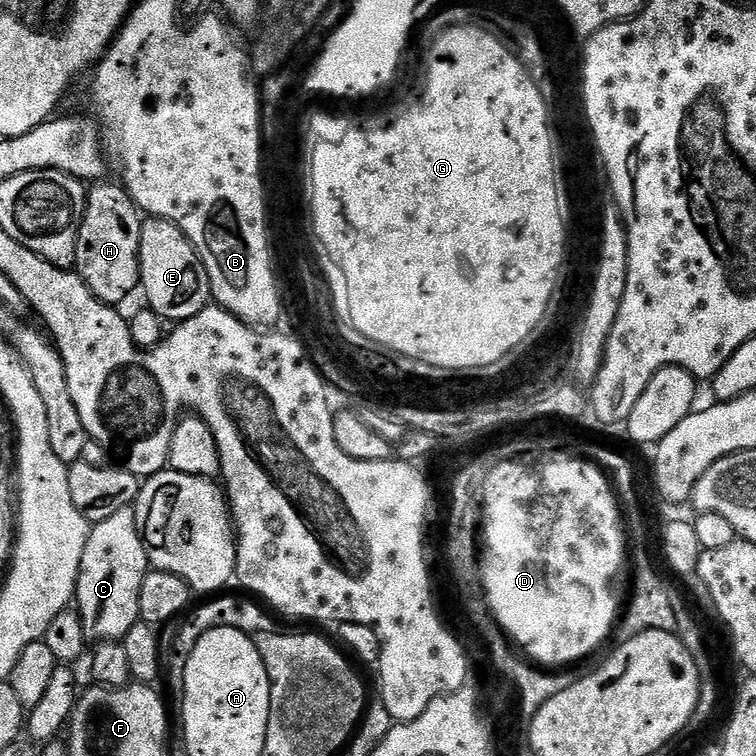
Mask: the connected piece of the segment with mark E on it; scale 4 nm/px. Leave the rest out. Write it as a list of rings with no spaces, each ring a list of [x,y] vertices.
[[[148,218],[141,226],[140,246],[140,283],[139,287],[148,299],[147,307],[152,309],[160,317],[161,321],[183,322],[194,318],[203,308],[209,307],[212,300],[212,283],[204,263],[200,261],[200,255],[196,247],[186,238],[186,234],[177,224],[171,224],[169,220],[157,220]]]

